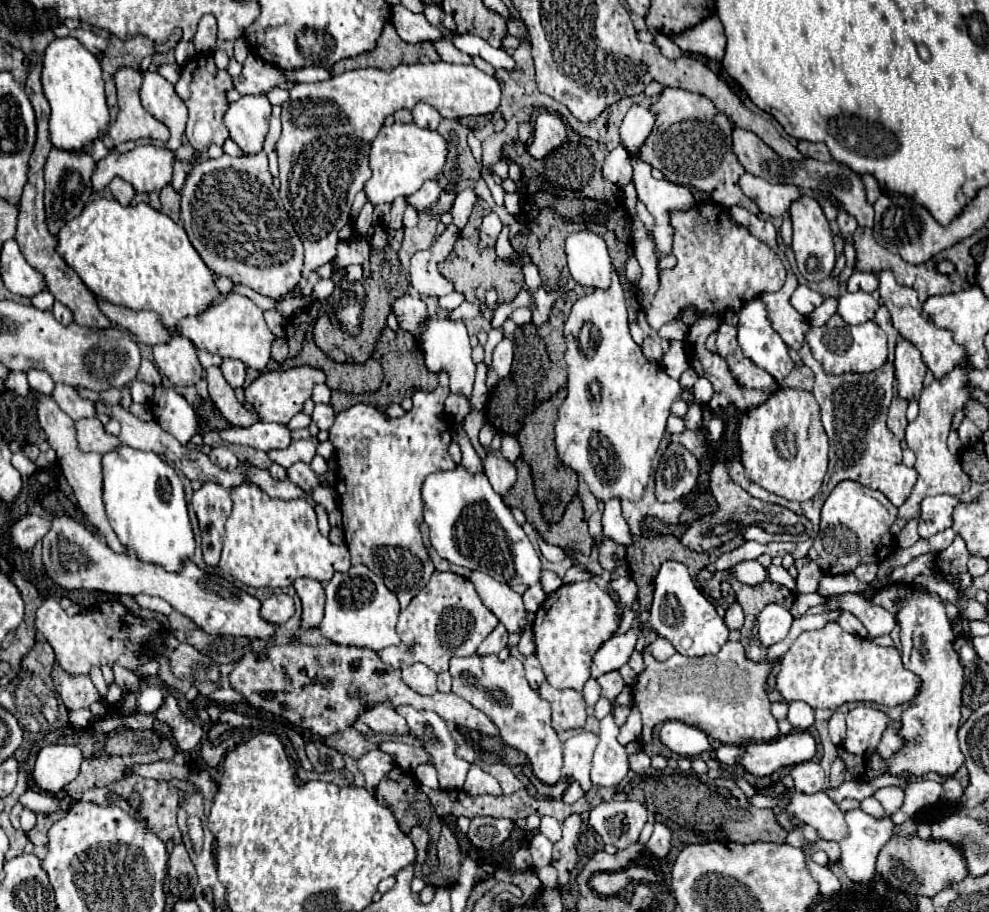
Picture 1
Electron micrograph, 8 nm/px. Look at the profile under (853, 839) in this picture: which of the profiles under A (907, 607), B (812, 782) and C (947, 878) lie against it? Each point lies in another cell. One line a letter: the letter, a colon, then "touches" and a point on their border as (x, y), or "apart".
A: apart
B: apart
C: touches (879, 853)

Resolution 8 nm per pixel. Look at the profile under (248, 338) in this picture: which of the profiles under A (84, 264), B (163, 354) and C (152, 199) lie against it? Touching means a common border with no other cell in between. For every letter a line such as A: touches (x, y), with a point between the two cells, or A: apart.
A: touches (193, 314)
B: touches (188, 339)
C: apart

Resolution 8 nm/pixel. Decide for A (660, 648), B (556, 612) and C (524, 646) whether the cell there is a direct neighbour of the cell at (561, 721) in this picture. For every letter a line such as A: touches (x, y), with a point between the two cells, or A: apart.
A: apart
B: touches (562, 688)
C: apart

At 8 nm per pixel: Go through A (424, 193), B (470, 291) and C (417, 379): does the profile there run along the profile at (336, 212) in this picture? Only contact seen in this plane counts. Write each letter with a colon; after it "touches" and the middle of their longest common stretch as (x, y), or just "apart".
A: apart
B: apart
C: apart

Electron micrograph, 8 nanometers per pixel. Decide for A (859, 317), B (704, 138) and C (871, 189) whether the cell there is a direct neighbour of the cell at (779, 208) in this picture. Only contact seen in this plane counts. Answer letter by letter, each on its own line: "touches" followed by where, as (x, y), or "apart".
A: apart
B: touches (746, 195)
C: apart

